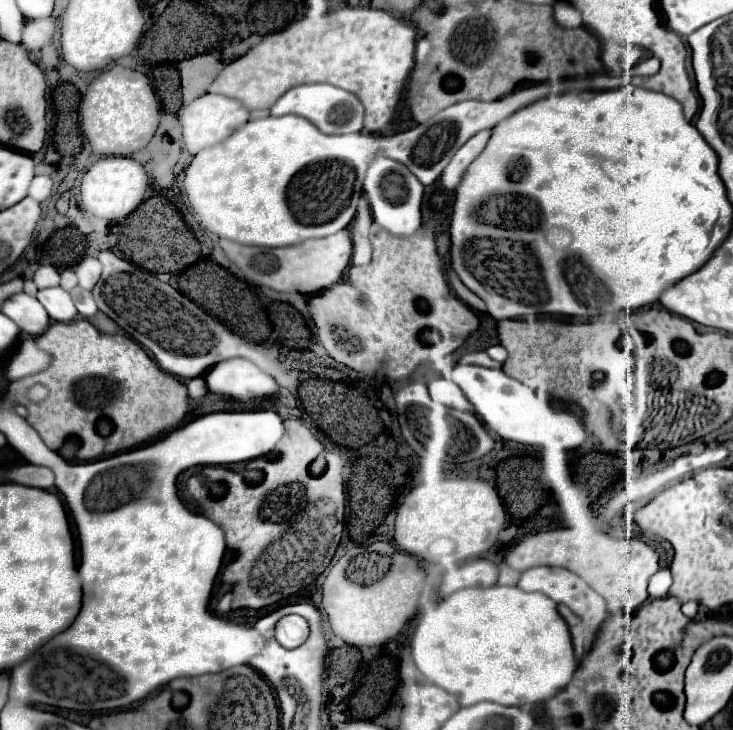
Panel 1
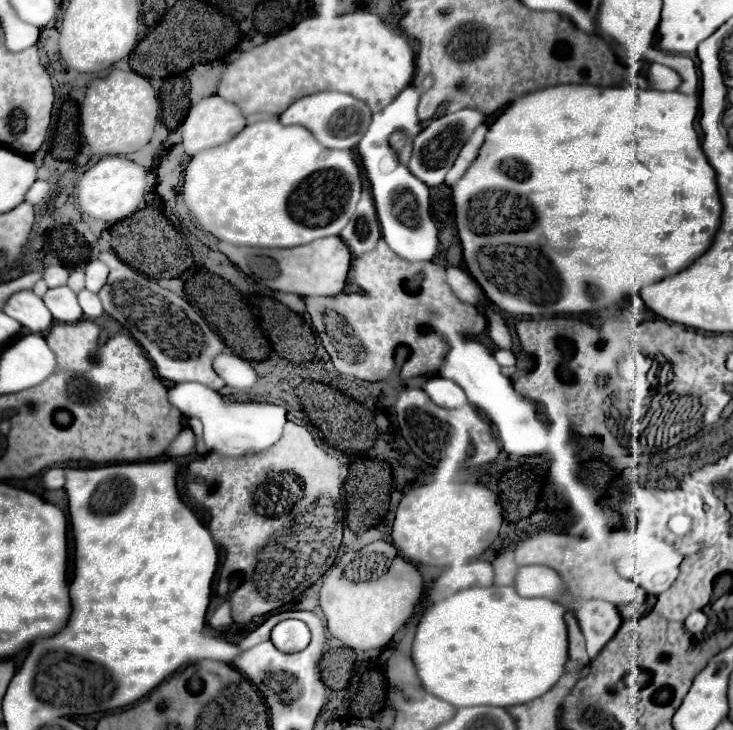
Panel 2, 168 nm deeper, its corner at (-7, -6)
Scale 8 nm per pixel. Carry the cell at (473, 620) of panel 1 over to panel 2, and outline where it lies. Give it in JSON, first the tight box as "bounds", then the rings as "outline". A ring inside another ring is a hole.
{"bounds":[412,587,568,707],"outline":[[[470,587],[434,603],[418,623],[412,661],[428,693],[454,707],[512,707],[528,703],[548,693],[564,675],[568,661],[568,631],[564,627],[564,607],[550,599],[526,599],[514,587]]]}

